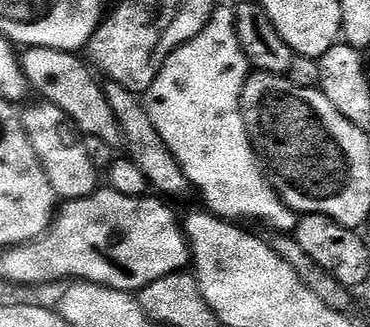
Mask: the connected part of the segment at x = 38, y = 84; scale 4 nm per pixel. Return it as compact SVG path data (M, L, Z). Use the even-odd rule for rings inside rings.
M33 46L22 51L21 61L32 91L42 101L52 102L54 106L61 108L61 112L69 116L72 126L80 135L97 136L97 140L105 140L105 144L122 147L121 124L117 124L117 116L113 108L109 108L109 100L103 91L104 83L96 77L92 67L86 61L83 63L79 57L78 53L69 50Z

